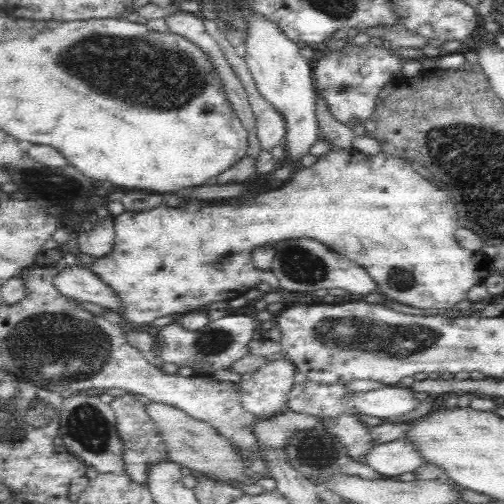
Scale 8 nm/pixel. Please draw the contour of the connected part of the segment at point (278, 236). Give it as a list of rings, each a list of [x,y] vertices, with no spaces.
[[[320,128],[318,141],[327,141],[331,146],[326,154],[320,156],[313,166],[310,166],[310,168],[299,166],[296,170],[292,171],[288,182],[284,182],[280,188],[268,189],[266,192],[250,196],[236,205],[202,206],[198,210],[192,210],[192,212],[186,210],[186,208],[158,206],[158,208],[154,207],[152,210],[146,210],[144,212],[123,212],[117,217],[112,218],[115,227],[113,250],[106,252],[106,256],[102,258],[95,258],[88,264],[88,269],[92,269],[92,274],[100,277],[102,283],[106,284],[106,287],[110,287],[110,290],[118,295],[120,308],[116,312],[122,316],[123,326],[129,328],[132,326],[142,326],[143,324],[151,325],[154,320],[162,318],[162,316],[166,316],[167,314],[174,314],[180,317],[185,313],[198,311],[200,308],[208,308],[214,302],[220,302],[220,300],[238,299],[244,295],[244,292],[248,292],[248,290],[258,286],[258,284],[268,284],[272,288],[279,288],[279,280],[276,277],[266,278],[266,274],[262,274],[262,269],[254,264],[252,252],[258,250],[258,248],[262,248],[262,246],[272,246],[272,244],[278,244],[279,242],[288,240],[314,240],[314,242],[320,242],[320,244],[326,246],[336,254],[341,254],[358,264],[358,266],[362,266],[375,280],[378,288],[380,288],[380,292],[386,298],[396,300],[396,302],[406,304],[406,306],[422,308],[422,310],[426,310],[426,314],[432,314],[434,310],[442,310],[442,308],[447,310],[451,309],[454,304],[458,304],[458,302],[467,299],[468,290],[472,286],[484,283],[490,276],[492,267],[496,264],[496,261],[487,258],[481,252],[464,249],[458,243],[458,239],[456,239],[456,232],[461,227],[459,225],[457,206],[454,202],[448,200],[448,194],[444,194],[444,191],[438,190],[434,184],[428,182],[426,178],[422,178],[418,172],[414,172],[410,164],[406,164],[402,158],[396,158],[392,154],[386,154],[383,150],[378,152],[374,157],[355,149],[353,146],[350,148],[338,147],[332,144]]]

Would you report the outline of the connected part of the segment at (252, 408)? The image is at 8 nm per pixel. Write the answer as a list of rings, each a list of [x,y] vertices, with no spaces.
[[[283,355],[262,364],[252,373],[250,380],[238,385],[243,407],[256,416],[282,412],[292,388],[296,386],[297,372],[297,366]]]

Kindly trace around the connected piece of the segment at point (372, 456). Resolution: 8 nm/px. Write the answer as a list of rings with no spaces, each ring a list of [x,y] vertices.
[[[396,439],[374,444],[363,463],[384,478],[396,478],[404,472],[414,472],[422,465],[422,459],[408,439]]]

